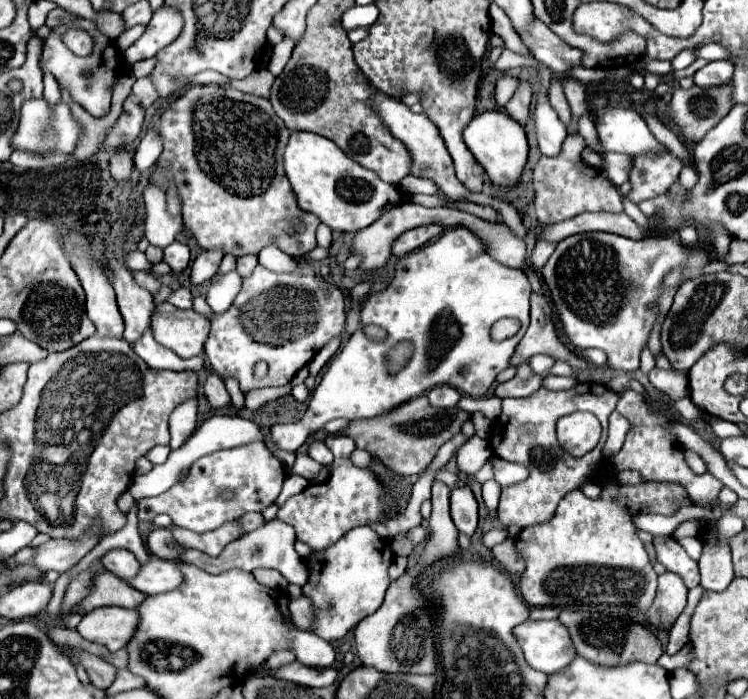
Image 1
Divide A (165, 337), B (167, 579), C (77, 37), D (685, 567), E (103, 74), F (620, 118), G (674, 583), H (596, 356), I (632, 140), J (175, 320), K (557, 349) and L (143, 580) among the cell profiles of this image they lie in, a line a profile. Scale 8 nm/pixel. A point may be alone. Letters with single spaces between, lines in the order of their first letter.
A J
B L
C
D
E
F I
G
H
K

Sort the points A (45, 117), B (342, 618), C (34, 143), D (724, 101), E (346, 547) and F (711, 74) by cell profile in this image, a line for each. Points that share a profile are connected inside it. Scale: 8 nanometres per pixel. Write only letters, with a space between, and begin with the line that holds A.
A C
B E
D
F

